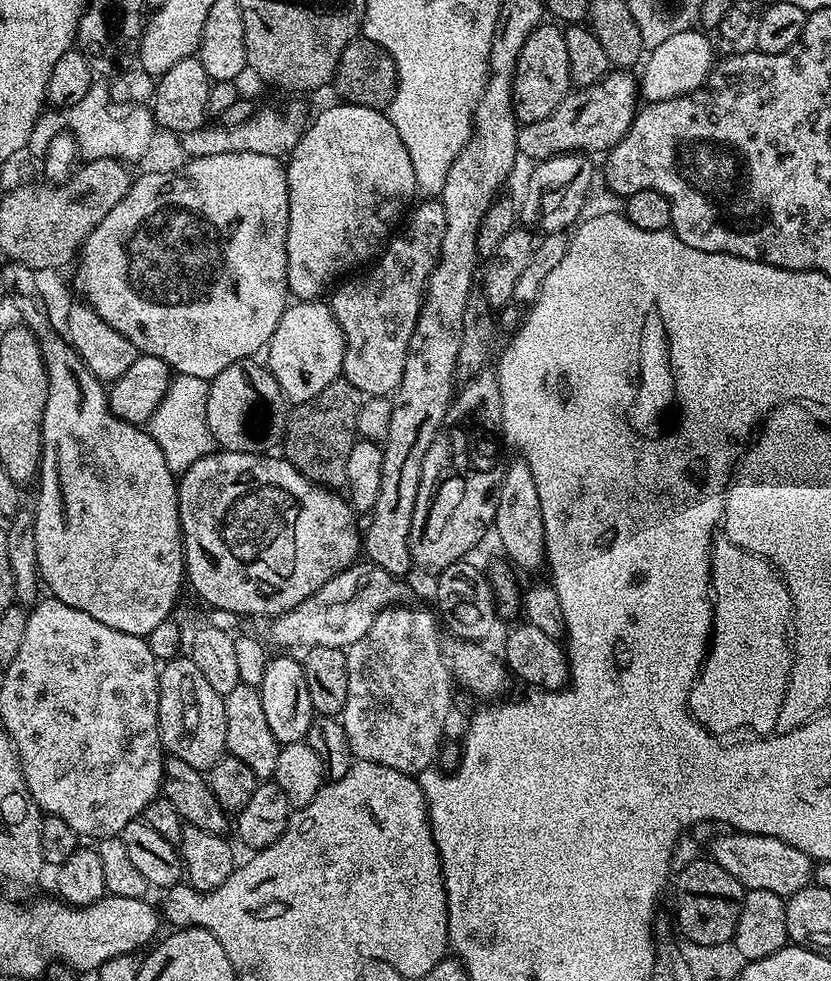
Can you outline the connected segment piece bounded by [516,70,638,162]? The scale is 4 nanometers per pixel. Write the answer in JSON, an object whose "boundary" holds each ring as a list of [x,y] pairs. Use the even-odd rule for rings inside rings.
{"boundary":[[[614,70],[592,87],[575,89],[565,96],[562,102],[541,122],[521,125],[516,132],[516,151],[524,157],[539,162],[566,152],[607,152],[621,140],[623,133],[616,127],[619,116],[631,117],[638,101],[638,84],[624,70]]]}

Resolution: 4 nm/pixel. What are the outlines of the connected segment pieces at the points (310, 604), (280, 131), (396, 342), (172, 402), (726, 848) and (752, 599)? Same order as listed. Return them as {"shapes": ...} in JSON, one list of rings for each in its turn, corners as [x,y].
{"shapes":[[[[357,562],[351,568],[332,576],[314,594],[310,594],[294,610],[283,612],[267,621],[269,645],[277,644],[280,650],[307,650],[318,646],[347,649],[366,630],[370,630],[372,620],[387,608],[403,605],[408,596],[405,581],[392,576],[376,564]]],[[[288,104],[284,109],[264,108],[253,111],[246,121],[238,125],[211,126],[206,124],[198,130],[181,135],[183,150],[187,157],[214,157],[215,154],[242,154],[243,156],[275,156],[284,158],[291,153],[310,123],[310,112],[300,104]]],[[[424,198],[420,202],[420,205],[417,203],[407,213],[406,219],[403,221],[403,224],[405,223],[404,232],[397,231],[389,239],[382,255],[367,269],[369,272],[365,276],[353,275],[348,278],[353,278],[353,280],[345,279],[331,293],[333,296],[332,300],[330,299],[330,307],[334,318],[338,318],[338,326],[342,326],[344,335],[342,376],[343,379],[350,382],[350,386],[354,386],[365,397],[391,397],[395,393],[396,387],[402,382],[402,372],[406,370],[406,354],[410,346],[410,338],[414,334],[414,326],[420,317],[420,308],[424,305],[424,290],[428,286],[428,279],[437,260],[440,259],[440,247],[446,230],[446,210],[436,198]]],[[[173,375],[168,381],[168,389],[158,402],[158,410],[154,410],[148,419],[146,428],[152,433],[154,442],[166,457],[166,466],[170,466],[173,474],[182,474],[198,458],[208,456],[214,451],[214,441],[210,434],[210,426],[206,422],[206,398],[208,397],[209,381],[193,376]]],[[[733,831],[731,834],[715,837],[711,844],[711,859],[715,860],[718,866],[722,866],[726,874],[734,874],[734,878],[738,878],[738,882],[746,890],[749,888],[770,890],[770,894],[778,894],[787,898],[813,883],[814,861],[812,857],[773,836]]],[[[723,534],[717,535],[712,542],[712,587],[710,591],[712,594],[712,635],[700,674],[696,678],[696,685],[693,686],[688,695],[688,710],[707,732],[711,732],[713,736],[720,738],[717,739],[716,745],[724,753],[728,753],[728,738],[724,737],[739,733],[736,732],[739,728],[749,728],[752,731],[749,733],[760,738],[776,731],[777,708],[780,708],[780,696],[784,696],[784,676],[788,676],[788,642],[785,639],[780,640],[780,634],[785,633],[787,635],[789,633],[792,622],[792,599],[788,593],[788,587],[780,579],[779,572],[768,561],[750,550],[742,550],[742,546],[730,542],[730,538]]]]}

